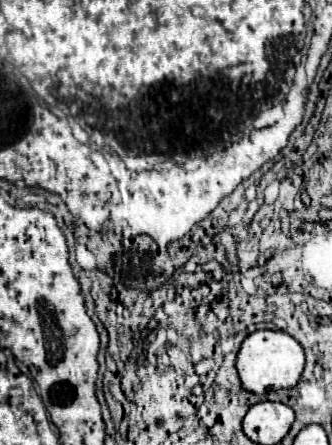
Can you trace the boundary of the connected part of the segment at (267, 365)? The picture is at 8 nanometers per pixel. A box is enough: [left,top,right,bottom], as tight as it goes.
[235,330,305,394]

